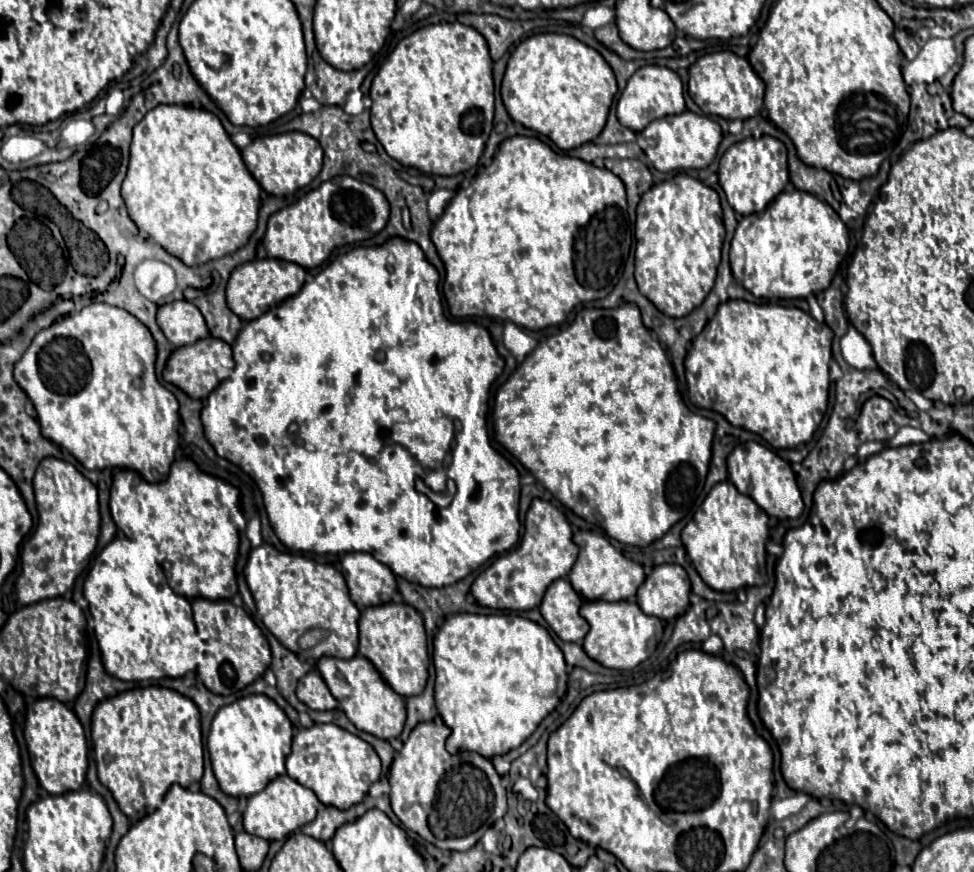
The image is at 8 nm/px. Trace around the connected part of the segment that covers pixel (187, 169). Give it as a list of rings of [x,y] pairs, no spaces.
[[[159,104],[133,128],[129,170],[121,186],[129,218],[149,236],[149,240],[165,248],[183,264],[195,268],[243,248],[257,228],[259,194],[261,186],[251,172],[247,172],[239,150],[215,114],[189,106]]]

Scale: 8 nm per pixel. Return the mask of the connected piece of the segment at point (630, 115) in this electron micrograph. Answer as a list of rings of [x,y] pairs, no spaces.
[[[645,66],[637,70],[625,90],[621,92],[621,98],[617,102],[617,118],[623,126],[631,128],[633,132],[641,132],[651,120],[669,116],[669,114],[679,114],[685,110],[685,98],[683,98],[683,84],[681,78],[663,66]]]

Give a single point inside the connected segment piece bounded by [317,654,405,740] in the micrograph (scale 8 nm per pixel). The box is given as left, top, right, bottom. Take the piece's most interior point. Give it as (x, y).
(367, 701)

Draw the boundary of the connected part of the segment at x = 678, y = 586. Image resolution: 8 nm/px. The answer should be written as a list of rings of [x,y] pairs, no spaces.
[[[661,564],[645,578],[637,592],[637,604],[645,614],[671,620],[685,614],[689,606],[689,580],[679,564]]]

